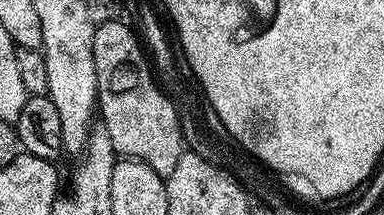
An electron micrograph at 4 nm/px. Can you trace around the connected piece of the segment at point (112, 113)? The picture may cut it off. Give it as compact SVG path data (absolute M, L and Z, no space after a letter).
M122 18L110 19L98 24L93 33L93 65L97 69L99 90L97 115L101 125L109 133L109 141L113 141L116 156L141 161L149 165L153 173L166 177L173 173L177 161L181 161L185 150L183 131L179 125L180 108L171 104L168 92L157 82L140 36L138 34L135 36L134 29L123 22Z

